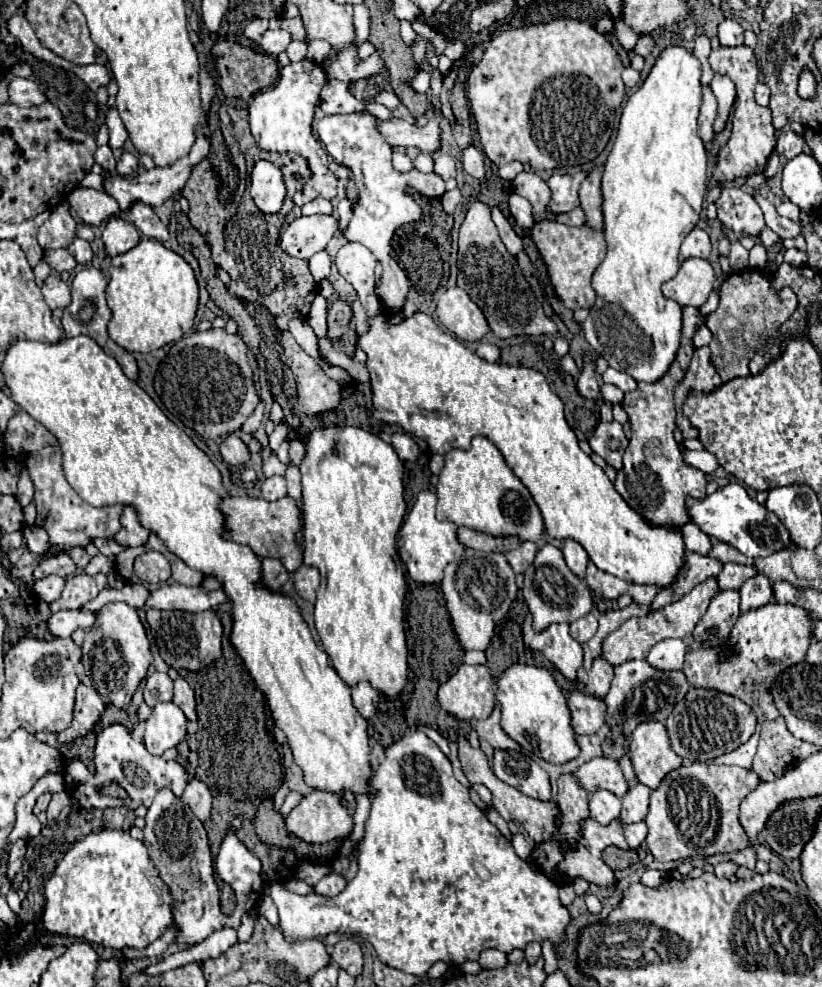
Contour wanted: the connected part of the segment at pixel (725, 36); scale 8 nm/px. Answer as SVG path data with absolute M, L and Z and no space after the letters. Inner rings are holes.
M727 18L719 24L719 34L717 36L719 36L721 46L731 46L733 48L733 46L743 44L743 28L737 20L731 20L731 18Z

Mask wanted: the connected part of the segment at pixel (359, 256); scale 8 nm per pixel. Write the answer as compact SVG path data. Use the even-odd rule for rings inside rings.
M347 242L339 252L335 260L339 274L357 290L363 308L369 316L375 316L381 312L379 300L373 296L373 284L375 284L375 256L357 242Z

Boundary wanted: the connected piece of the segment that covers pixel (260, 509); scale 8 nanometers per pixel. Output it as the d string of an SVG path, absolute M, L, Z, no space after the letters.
M289 496L269 502L263 498L223 498L219 510L225 516L225 526L221 536L225 540L249 546L259 558L277 558L283 562L287 572L293 572L301 566L303 554L295 542L295 532L301 528L301 516Z

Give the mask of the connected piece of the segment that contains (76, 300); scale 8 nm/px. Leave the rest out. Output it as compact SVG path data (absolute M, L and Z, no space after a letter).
M87 264L83 270L79 270L79 272L75 274L75 278L73 278L73 282L71 282L71 296L73 296L73 300L71 300L71 304L63 310L63 318L61 318L63 330L65 330L67 338L79 336L79 334L91 336L109 356L113 356L113 358L119 362L119 366L123 368L123 372L125 372L127 378L137 380L137 362L135 362L135 358L133 358L127 350L123 350L121 346L117 346L117 344L109 338L109 334L107 334L107 322L111 320L111 310L109 310L109 306L107 306L107 302L105 302L107 284L109 284L109 282L107 282L107 278L103 276L103 272L101 272L99 268L95 268L95 266L91 266L91 264Z

